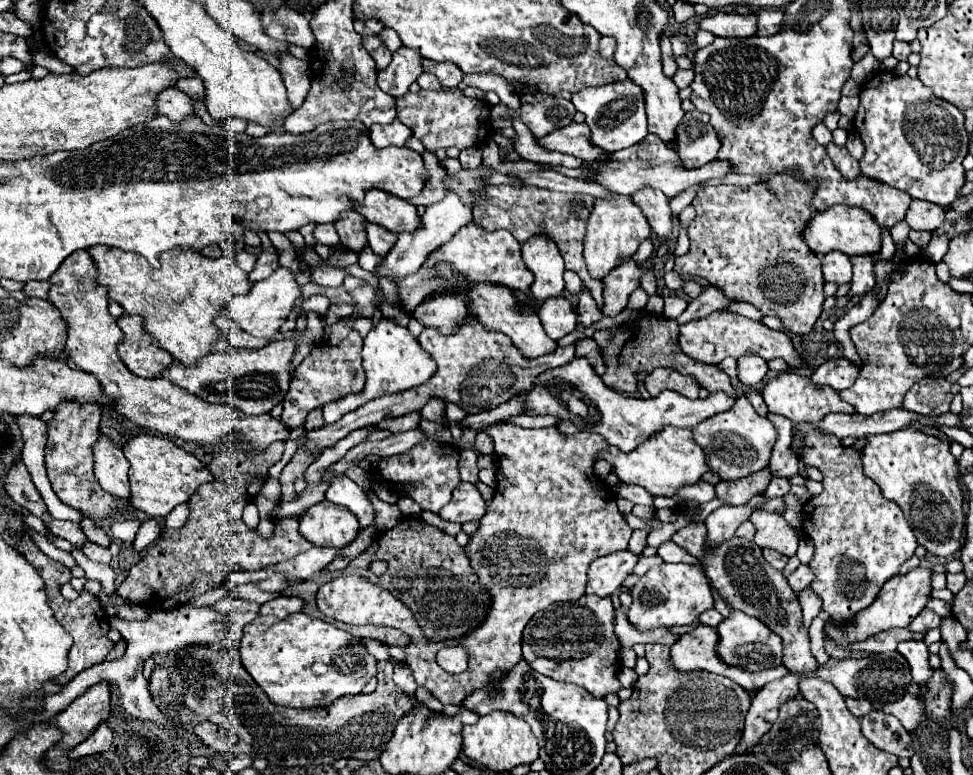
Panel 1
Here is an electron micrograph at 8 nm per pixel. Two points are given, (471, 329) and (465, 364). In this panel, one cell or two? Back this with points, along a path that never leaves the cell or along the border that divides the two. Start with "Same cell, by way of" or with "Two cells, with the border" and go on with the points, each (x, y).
Same cell, by way of (460, 346)

